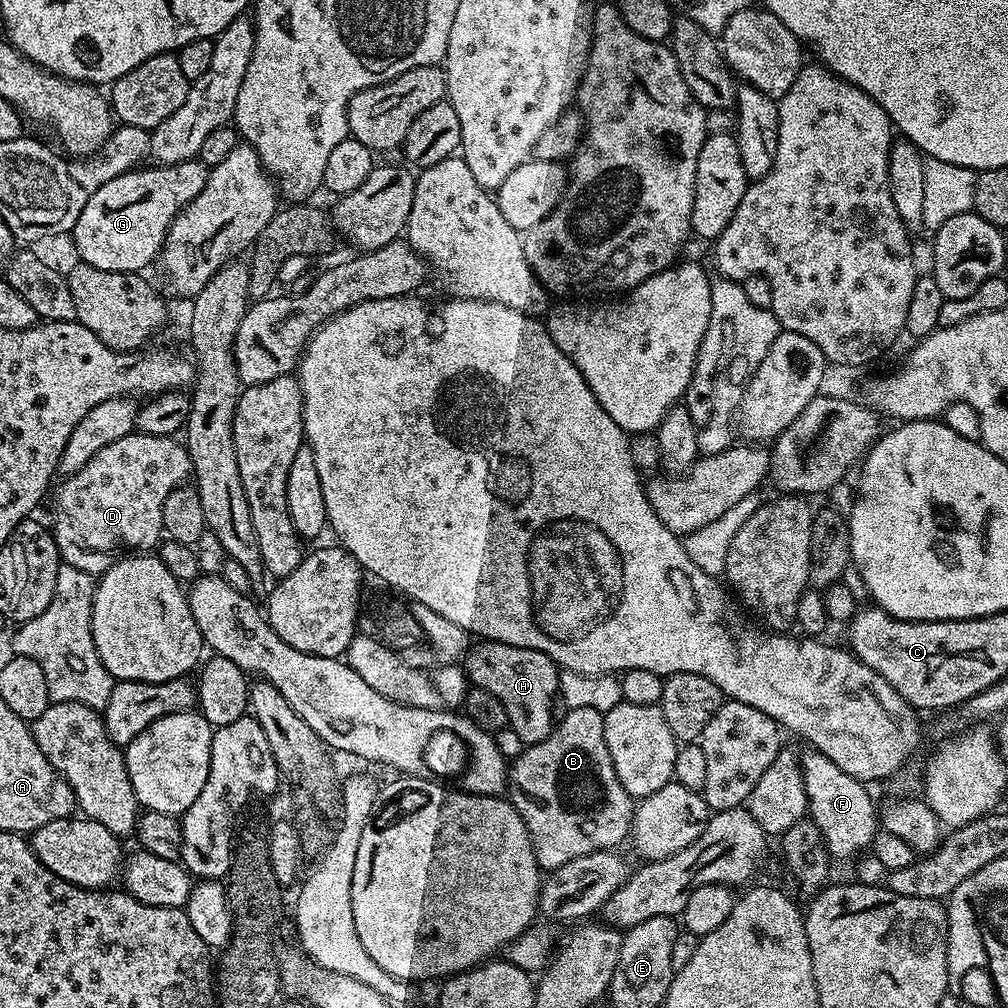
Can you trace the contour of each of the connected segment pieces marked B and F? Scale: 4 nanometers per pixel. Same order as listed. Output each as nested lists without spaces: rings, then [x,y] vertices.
[[[570,708],[563,713],[565,716],[559,717],[558,723],[553,727],[552,733],[546,737],[542,742],[537,744],[529,744],[523,749],[524,753],[517,758],[516,761],[511,761],[510,771],[506,777],[506,796],[507,799],[512,803],[513,806],[518,810],[518,814],[522,818],[522,822],[526,826],[526,830],[530,834],[530,842],[534,846],[534,854],[536,855],[536,861],[540,863],[541,869],[551,870],[557,868],[558,866],[566,866],[566,862],[574,862],[574,858],[582,858],[586,854],[594,854],[595,852],[602,852],[605,850],[616,850],[621,846],[620,843],[627,841],[629,839],[630,833],[632,831],[632,814],[634,811],[634,797],[631,796],[626,789],[622,786],[622,782],[618,782],[618,774],[614,774],[614,762],[610,762],[610,750],[606,750],[606,734],[604,733],[604,713],[599,712],[598,710],[590,710],[589,708]]]
[[[808,750],[800,756],[800,768],[804,772],[804,785],[808,799],[807,815],[818,826],[824,839],[824,847],[833,861],[852,860],[859,852],[868,852],[878,831],[878,804],[868,793],[865,781],[846,774],[834,766],[826,754]]]

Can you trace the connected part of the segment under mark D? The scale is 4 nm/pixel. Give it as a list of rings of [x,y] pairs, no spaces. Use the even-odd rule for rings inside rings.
[[[141,432],[123,436],[118,438],[118,442],[110,442],[110,446],[102,446],[102,450],[98,450],[98,454],[82,466],[82,470],[61,479],[60,489],[56,492],[56,513],[50,519],[50,531],[63,563],[99,577],[101,572],[116,563],[118,554],[125,550],[152,550],[161,543],[164,531],[162,506],[168,495],[187,481],[184,479],[192,476],[187,447],[178,441],[171,436],[147,436]]]

